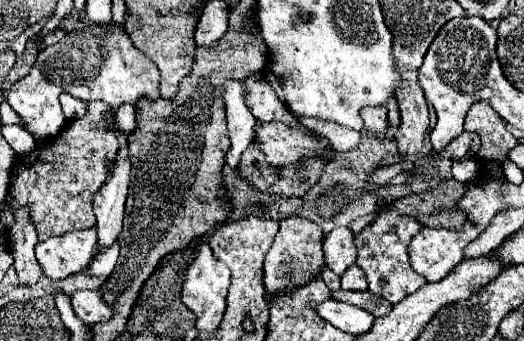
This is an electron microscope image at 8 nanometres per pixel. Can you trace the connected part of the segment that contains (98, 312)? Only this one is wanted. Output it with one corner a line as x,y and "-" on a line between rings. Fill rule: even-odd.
77,290
71,296
71,304
77,318
83,320
85,324
97,324
103,322
107,316
111,316
109,306
101,300
99,292
95,290

